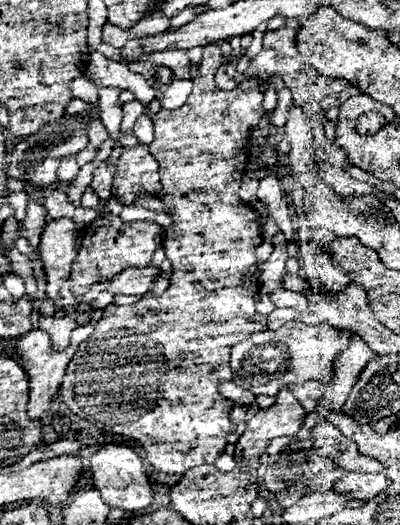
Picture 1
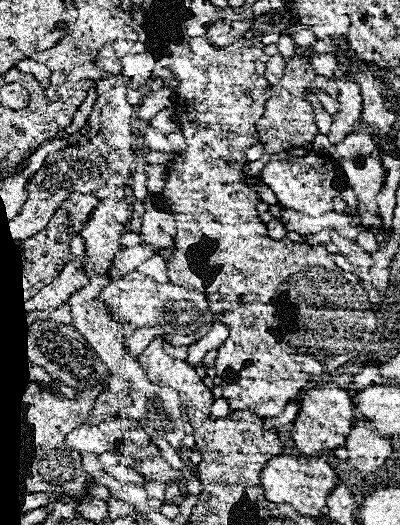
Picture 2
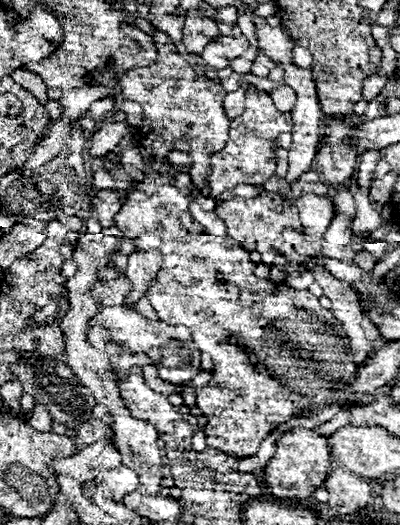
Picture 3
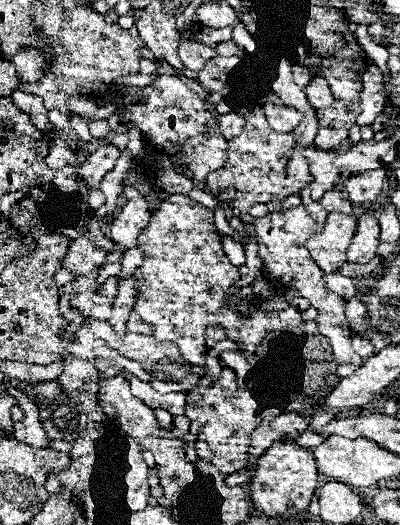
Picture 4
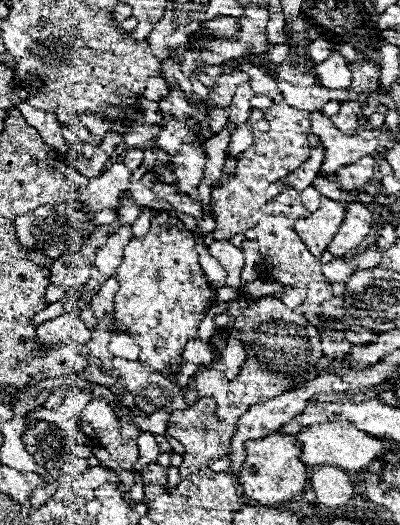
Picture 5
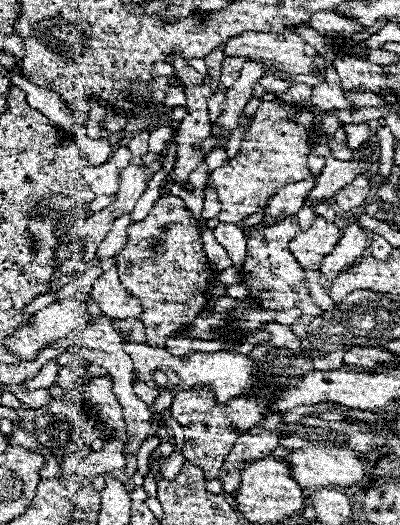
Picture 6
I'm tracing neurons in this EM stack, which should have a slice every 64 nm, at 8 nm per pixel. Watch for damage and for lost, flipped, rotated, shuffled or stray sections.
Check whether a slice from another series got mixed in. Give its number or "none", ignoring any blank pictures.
none

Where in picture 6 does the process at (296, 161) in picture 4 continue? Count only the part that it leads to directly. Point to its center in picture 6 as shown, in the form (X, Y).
(291, 200)

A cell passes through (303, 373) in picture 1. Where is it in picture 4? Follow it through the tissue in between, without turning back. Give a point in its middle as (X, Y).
(169, 373)

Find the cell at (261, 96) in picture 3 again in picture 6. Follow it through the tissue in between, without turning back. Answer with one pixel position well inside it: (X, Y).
(274, 153)

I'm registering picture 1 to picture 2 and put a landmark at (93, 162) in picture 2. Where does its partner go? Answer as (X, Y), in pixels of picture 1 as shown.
(333, 207)

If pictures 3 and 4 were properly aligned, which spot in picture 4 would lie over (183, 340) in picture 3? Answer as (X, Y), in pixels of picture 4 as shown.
(171, 352)

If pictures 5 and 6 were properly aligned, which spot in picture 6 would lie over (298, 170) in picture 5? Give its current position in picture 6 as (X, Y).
(294, 189)

